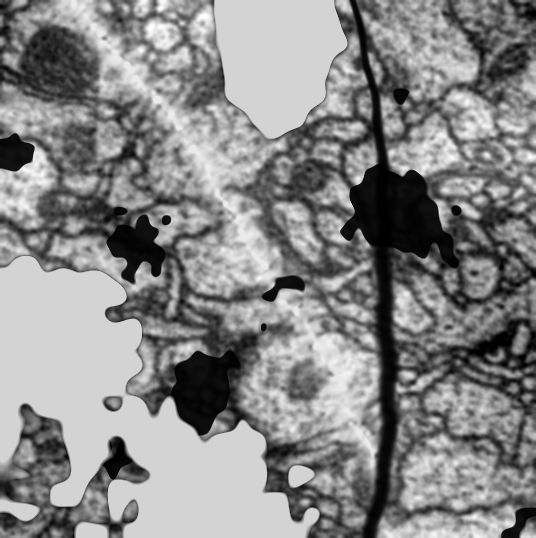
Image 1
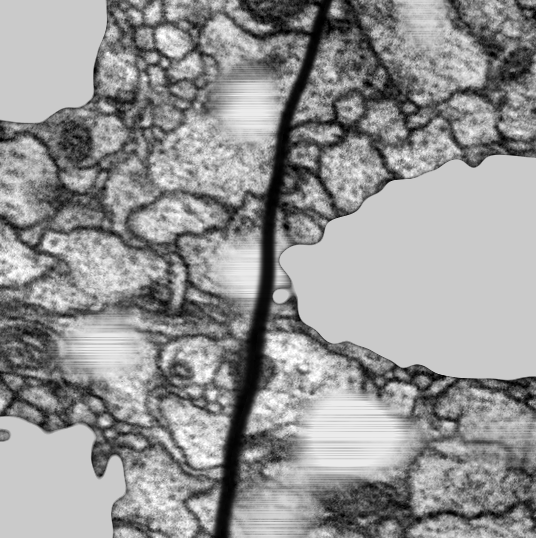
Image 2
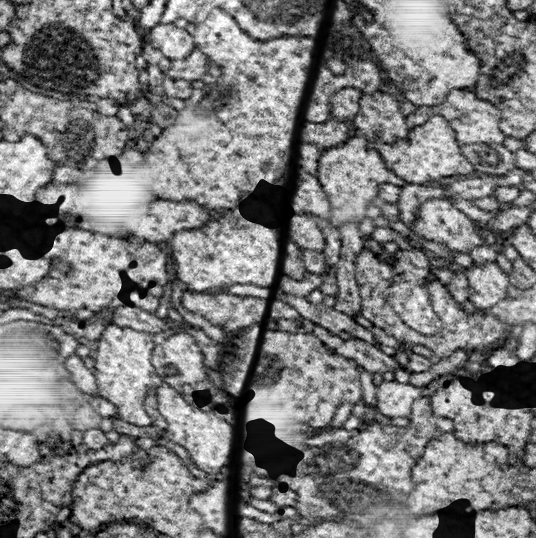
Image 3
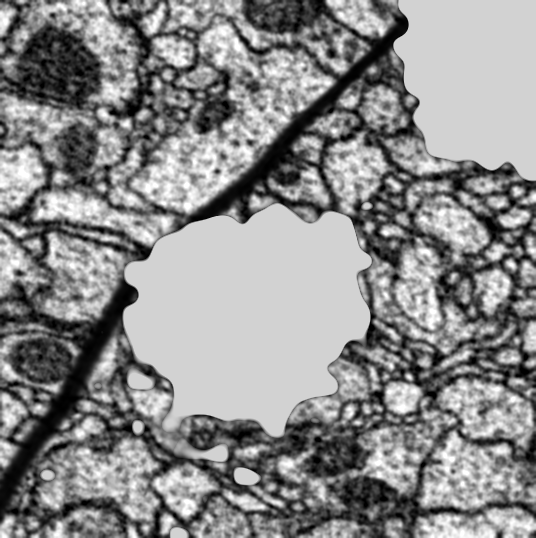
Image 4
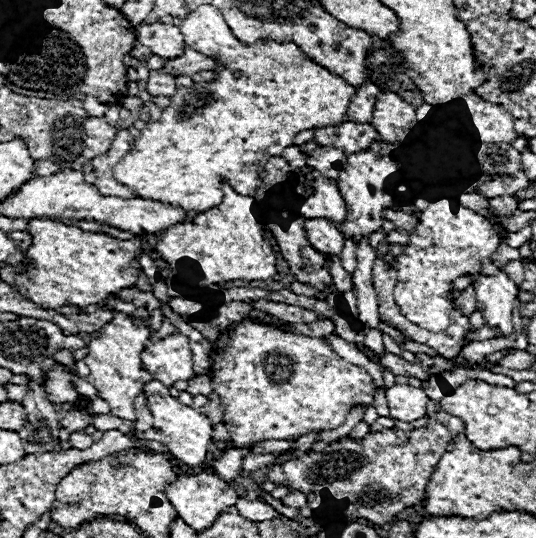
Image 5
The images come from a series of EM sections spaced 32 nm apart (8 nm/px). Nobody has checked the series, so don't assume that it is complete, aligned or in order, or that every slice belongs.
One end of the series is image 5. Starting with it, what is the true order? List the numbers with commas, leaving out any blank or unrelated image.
5, 4, 3, 1, 2

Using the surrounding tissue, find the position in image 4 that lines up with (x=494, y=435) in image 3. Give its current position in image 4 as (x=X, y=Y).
(x=498, y=432)

